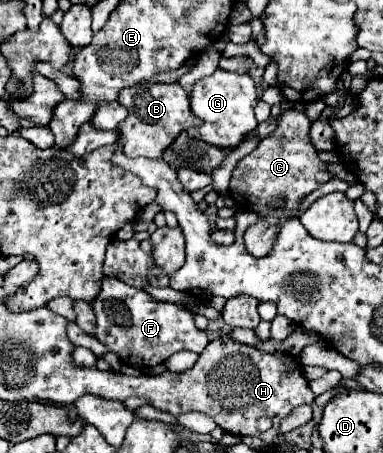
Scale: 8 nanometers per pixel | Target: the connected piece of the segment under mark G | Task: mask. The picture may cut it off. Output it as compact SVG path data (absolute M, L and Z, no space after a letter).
M217 68L211 76L197 80L193 86L191 110L195 116L203 120L203 124L199 128L191 128L189 136L193 136L195 140L203 140L205 144L211 144L221 150L235 148L257 126L257 120L253 114L253 108L257 102L259 98L255 92L253 78L249 74L235 74L235 72L225 72Z

